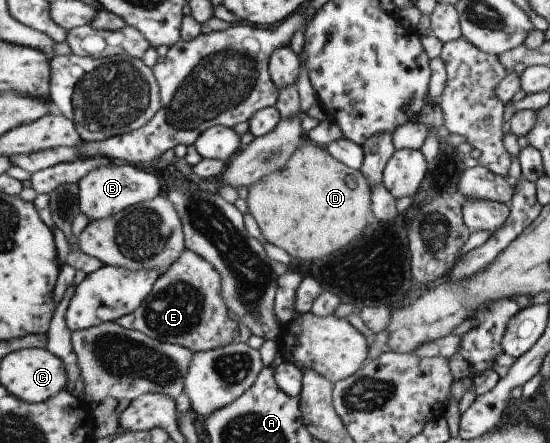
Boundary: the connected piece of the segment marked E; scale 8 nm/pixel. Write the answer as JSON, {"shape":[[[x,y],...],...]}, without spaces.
{"shape":[[[186,248],[182,256],[161,274],[153,292],[140,308],[119,318],[117,323],[127,329],[136,329],[163,343],[174,343],[195,353],[225,347],[238,340],[240,324],[228,316],[221,285],[221,274],[202,255]]]}

